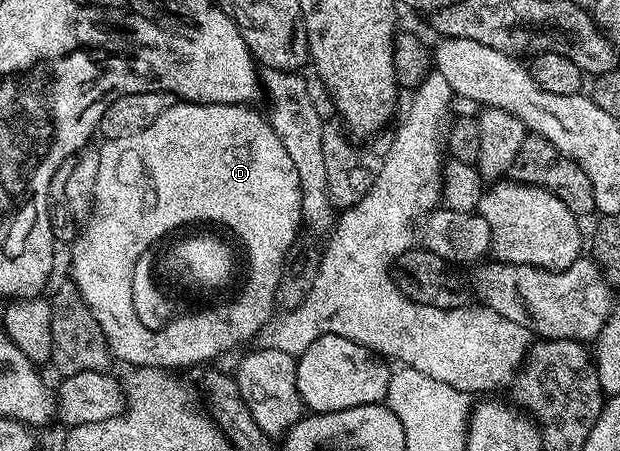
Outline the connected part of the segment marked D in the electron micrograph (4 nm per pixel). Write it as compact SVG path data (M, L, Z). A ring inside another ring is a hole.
M179 101L179 102L178 102L178 103L177 103L177 104L176 104L176 105L174 105L174 106L173 106L173 107L169 107L169 111L165 111L165 112L163 112L163 114L162 114L162 115L160 115L160 116L159 116L159 118L158 118L158 119L153 119L153 123L149 123L149 127L148 127L148 128L147 128L147 129L142 129L142 130L141 130L141 131L137 131L137 132L136 132L136 133L134 133L134 134L133 134L133 135L125 135L125 136L124 136L124 137L122 137L122 138L121 138L121 139L113 139L113 140L112 140L112 141L108 141L108 140L104 140L104 141L103 141L103 142L102 142L102 144L103 144L103 145L101 145L101 148L100 148L100 149L99 149L99 158L100 158L100 159L101 159L101 168L99 168L99 169L98 169L98 170L97 170L97 187L96 187L96 188L95 188L95 207L94 207L94 210L93 210L93 212L92 212L92 214L91 214L91 216L90 216L90 217L88 217L88 218L87 218L87 220L86 220L86 222L85 222L85 224L84 224L84 225L83 225L83 226L82 226L82 229L81 229L81 232L80 232L80 233L79 233L79 234L78 234L78 236L76 236L76 238L75 238L75 240L74 240L74 242L73 242L73 244L72 244L72 245L71 245L71 246L70 246L70 249L69 249L69 252L71 252L71 273L69 273L69 277L70 277L70 280L72 280L72 281L74 281L74 283L75 283L75 286L76 286L76 287L77 287L77 291L81 291L81 299L85 299L85 303L86 303L86 304L87 304L87 306L88 306L88 307L89 307L89 311L93 311L93 319L97 319L97 323L101 323L101 331L105 331L105 339L106 339L106 340L107 340L107 342L108 342L108 343L109 343L109 347L110 347L110 348L111 348L111 355L112 355L112 358L114 358L114 360L115 360L115 361L116 361L116 362L119 362L119 361L124 361L124 363L125 363L125 364L127 364L127 367L142 367L142 366L144 366L144 365L149 365L149 366L153 366L153 367L154 367L154 368L155 368L155 369L166 369L166 370L168 370L168 371L180 371L180 370L179 370L179 369L183 369L183 368L185 368L185 367L186 367L186 365L203 365L203 364L204 364L204 365L203 365L203 366L206 366L206 365L207 365L207 364L208 364L208 363L211 363L211 362L207 362L207 363L206 363L206 361L211 361L211 360L213 360L213 359L214 359L214 357L219 357L219 356L221 356L221 355L222 355L222 353L227 353L227 352L229 352L229 351L230 351L230 349L235 349L235 348L237 348L237 347L238 347L238 345L243 345L243 344L245 344L245 343L246 343L246 341L247 341L247 340L249 340L249 339L250 339L250 337L251 337L251 340L252 340L252 339L255 339L255 338L258 338L258 335L259 335L259 333L260 333L260 332L261 332L261 330L262 330L262 329L263 329L263 327L264 327L264 325L266 325L266 324L267 324L267 322L268 322L268 321L270 321L270 320L271 320L271 318L272 318L272 316L273 316L273 314L274 314L274 313L275 313L275 312L276 312L276 309L277 309L277 306L276 306L276 304L275 304L275 296L276 296L276 295L277 295L277 283L281 283L281 271L282 271L282 270L283 270L283 264L284 264L284 263L285 263L285 262L287 262L287 258L288 258L288 256L289 256L289 254L290 254L290 252L291 252L291 250L292 250L292 248L293 248L293 246L294 246L294 245L295 245L295 244L296 244L296 241L295 241L295 236L297 236L297 235L298 235L298 233L301 233L301 226L302 226L302 224L303 224L303 212L302 212L302 211L301 211L301 187L300 187L300 186L299 186L299 180L298 180L298 179L297 179L297 167L293 167L293 159L289 159L289 151L285 151L285 146L283 146L283 145L282 145L282 143L281 143L281 139L277 139L277 131L273 131L273 127L272 127L272 126L271 126L271 123L270 123L270 121L268 121L268 120L267 120L267 118L266 118L266 116L264 116L264 114L263 114L263 113L262 113L262 112L260 112L260 110L259 110L259 113L258 113L258 111L257 111L257 110L255 110L255 107L252 107L252 106L251 106L251 105L226 105L226 104L225 104L225 103L205 103L205 104L204 104L204 105L202 105L202 104L201 104L201 103L193 103L193 102L192 102L192 101ZM155 245L156 245L156 247L157 247L157 248L159 248L159 257L160 257L160 259L161 259L161 260L163 260L163 261L159 261L159 262L155 262L155 261L150 261L150 259L149 259L149 258L147 258L147 257L143 257L143 256L145 256L145 255L146 255L146 253L151 253L151 252L153 252L153 251L154 251L154 249L155 249Z

